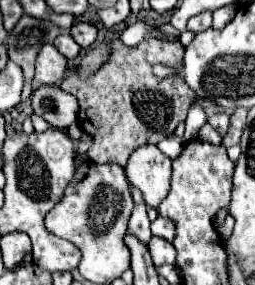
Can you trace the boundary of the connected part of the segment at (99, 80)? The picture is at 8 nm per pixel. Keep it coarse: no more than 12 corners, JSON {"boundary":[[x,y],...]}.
{"boundary":[[111,40],[109,60],[59,84],[79,100],[95,164],[161,142],[197,100],[151,64],[183,64],[181,42]]}

